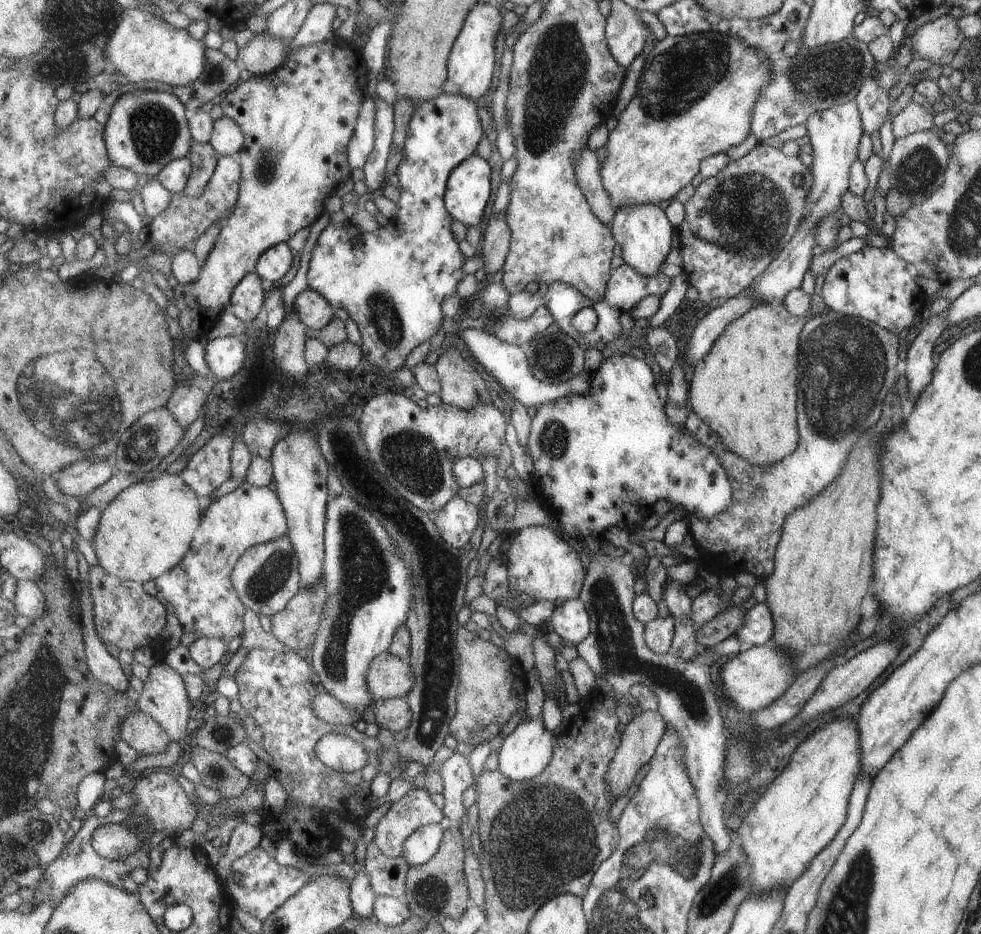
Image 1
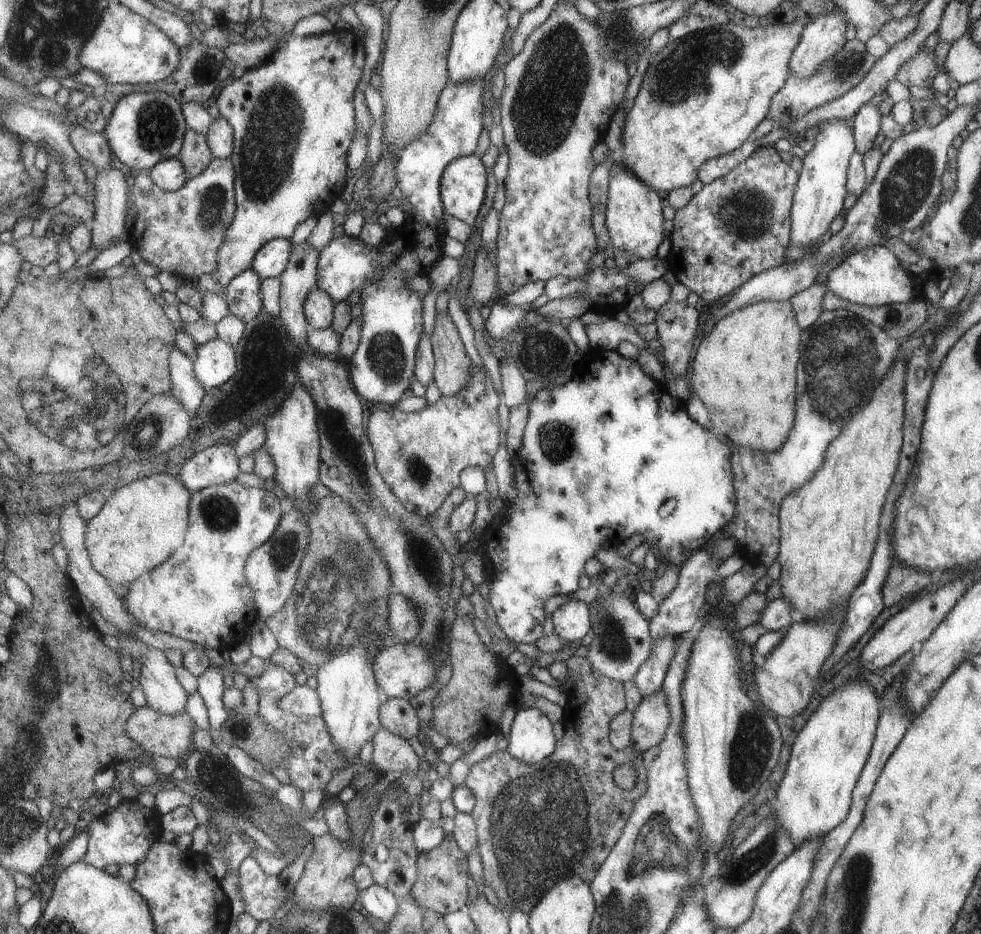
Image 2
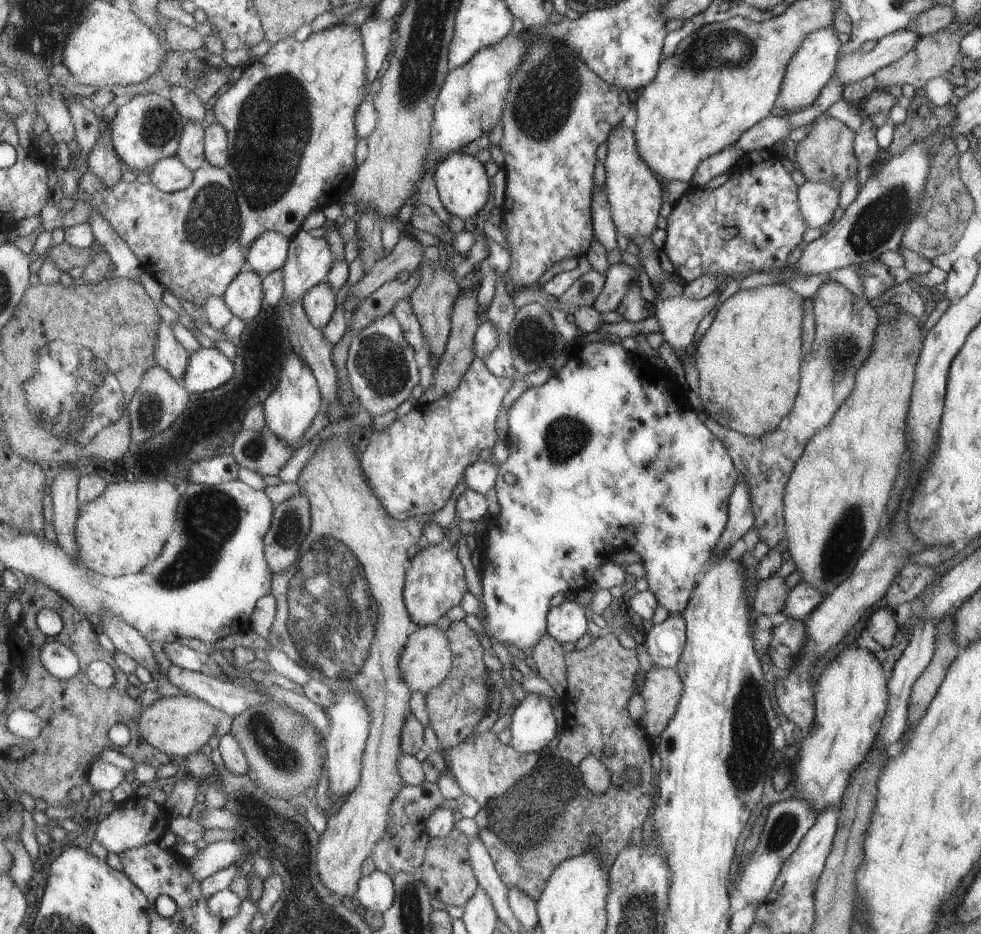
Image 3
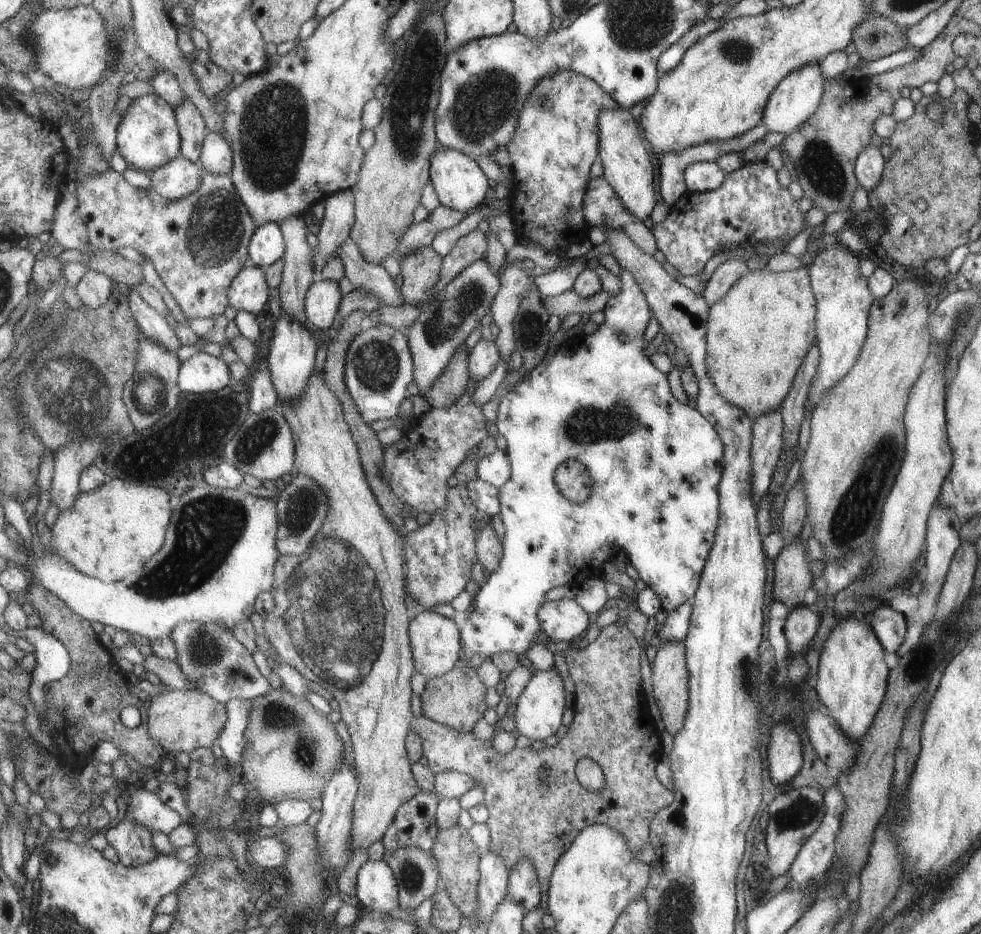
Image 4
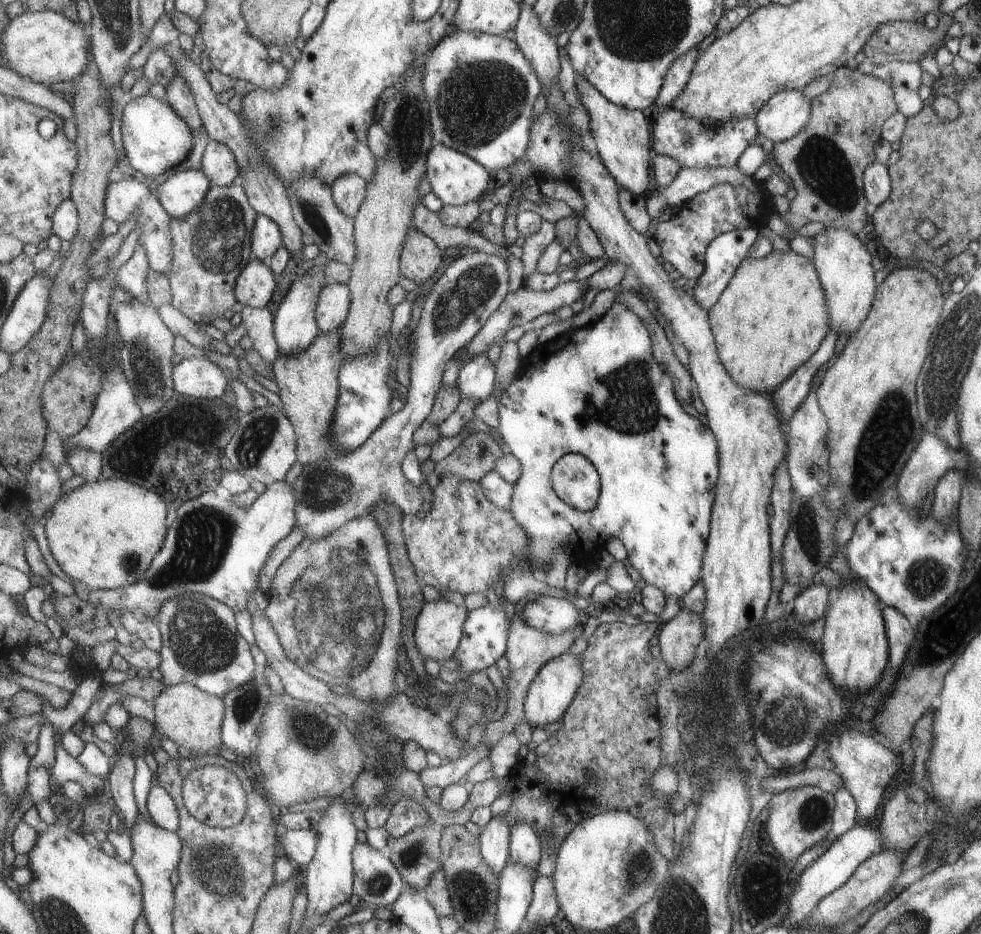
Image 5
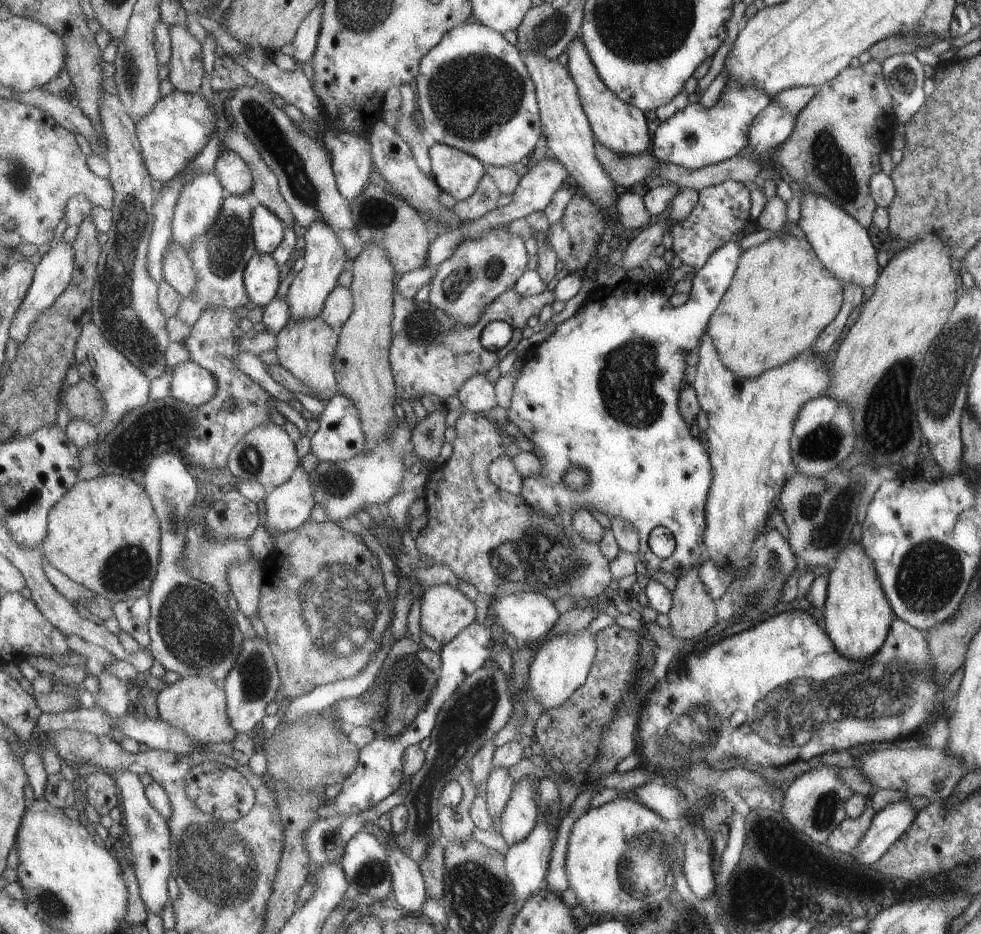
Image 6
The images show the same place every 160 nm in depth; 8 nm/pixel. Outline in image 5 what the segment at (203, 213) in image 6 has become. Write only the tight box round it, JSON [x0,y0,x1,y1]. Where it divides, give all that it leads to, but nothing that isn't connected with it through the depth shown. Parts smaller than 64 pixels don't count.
[156,169,212,219]

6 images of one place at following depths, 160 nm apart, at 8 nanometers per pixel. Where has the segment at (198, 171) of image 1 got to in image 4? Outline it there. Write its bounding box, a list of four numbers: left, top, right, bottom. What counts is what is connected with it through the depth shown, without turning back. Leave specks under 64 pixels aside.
[175,97,212,163]

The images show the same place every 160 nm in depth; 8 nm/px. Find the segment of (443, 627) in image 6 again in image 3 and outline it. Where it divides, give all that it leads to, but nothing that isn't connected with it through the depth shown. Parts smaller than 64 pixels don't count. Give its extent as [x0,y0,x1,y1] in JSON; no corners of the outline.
[400,625,454,695]

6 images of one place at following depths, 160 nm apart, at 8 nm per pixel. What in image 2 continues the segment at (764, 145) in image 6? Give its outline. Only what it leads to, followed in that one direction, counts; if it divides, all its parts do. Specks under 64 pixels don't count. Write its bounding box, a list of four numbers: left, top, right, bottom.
[788,4,845,78]

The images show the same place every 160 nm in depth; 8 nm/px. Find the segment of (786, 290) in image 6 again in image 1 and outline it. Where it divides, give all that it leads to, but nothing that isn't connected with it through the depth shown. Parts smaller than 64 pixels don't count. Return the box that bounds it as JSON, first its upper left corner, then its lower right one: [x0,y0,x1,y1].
[689,302,809,465]

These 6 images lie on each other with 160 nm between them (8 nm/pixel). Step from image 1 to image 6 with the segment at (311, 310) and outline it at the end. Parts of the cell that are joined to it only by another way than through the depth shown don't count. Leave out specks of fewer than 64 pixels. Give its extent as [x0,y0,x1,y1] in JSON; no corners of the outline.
[321,284,354,330]

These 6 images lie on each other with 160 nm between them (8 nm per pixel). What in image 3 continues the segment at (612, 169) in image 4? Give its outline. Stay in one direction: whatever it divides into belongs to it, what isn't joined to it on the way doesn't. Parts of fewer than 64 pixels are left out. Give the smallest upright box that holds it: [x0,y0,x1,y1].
[606,122,663,240]

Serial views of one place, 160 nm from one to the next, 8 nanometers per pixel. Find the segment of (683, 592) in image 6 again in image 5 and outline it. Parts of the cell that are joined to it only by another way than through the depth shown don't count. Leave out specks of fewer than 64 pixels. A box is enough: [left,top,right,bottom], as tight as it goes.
[659,607,704,670]

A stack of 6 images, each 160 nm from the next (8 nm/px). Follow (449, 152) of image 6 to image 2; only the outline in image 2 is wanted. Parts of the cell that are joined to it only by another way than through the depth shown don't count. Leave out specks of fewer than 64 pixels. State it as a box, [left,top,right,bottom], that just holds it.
[442,153,487,227]

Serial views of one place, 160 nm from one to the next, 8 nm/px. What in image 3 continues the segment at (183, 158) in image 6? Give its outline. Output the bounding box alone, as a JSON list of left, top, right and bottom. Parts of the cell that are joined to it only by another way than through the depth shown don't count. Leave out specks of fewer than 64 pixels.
[111,94,187,173]

